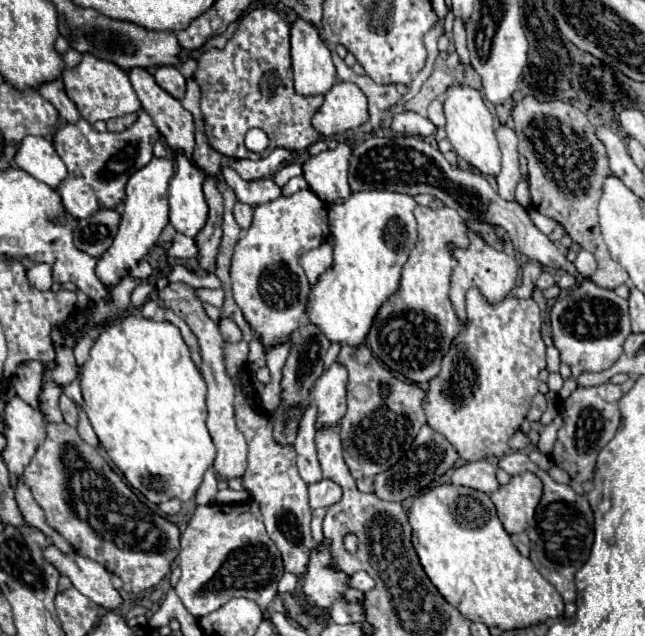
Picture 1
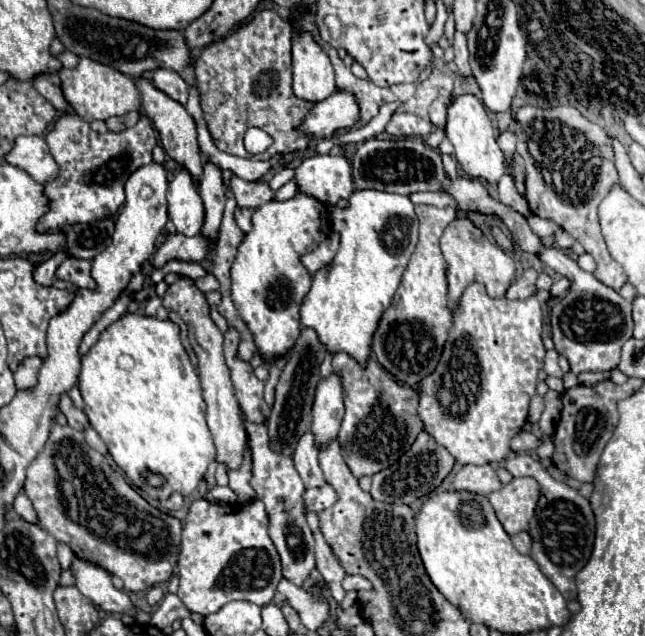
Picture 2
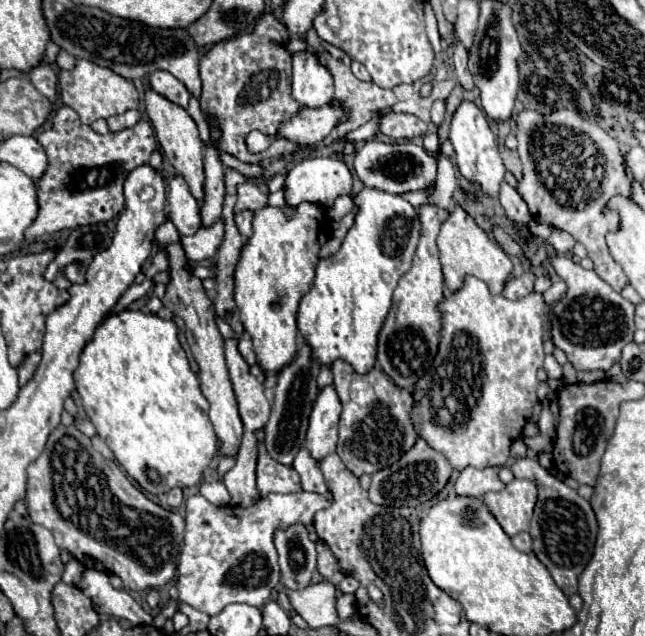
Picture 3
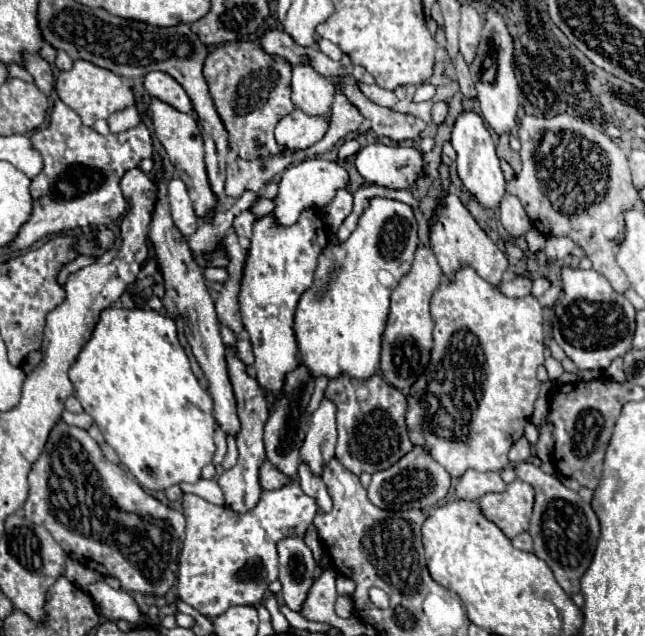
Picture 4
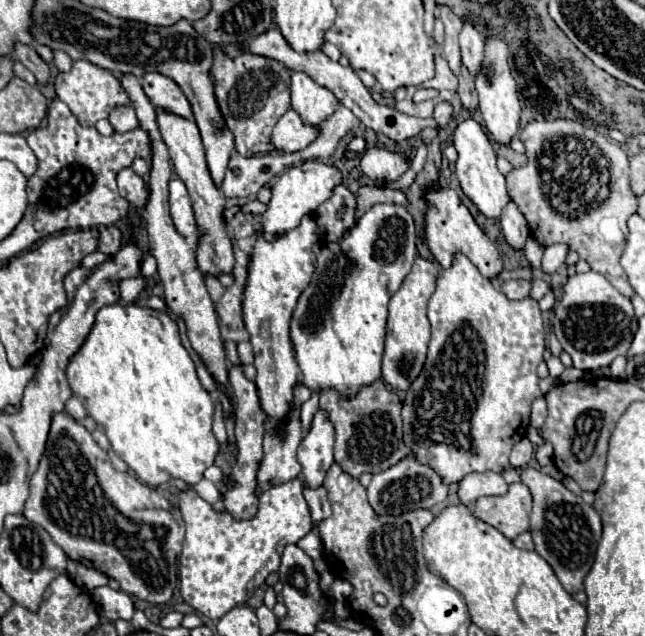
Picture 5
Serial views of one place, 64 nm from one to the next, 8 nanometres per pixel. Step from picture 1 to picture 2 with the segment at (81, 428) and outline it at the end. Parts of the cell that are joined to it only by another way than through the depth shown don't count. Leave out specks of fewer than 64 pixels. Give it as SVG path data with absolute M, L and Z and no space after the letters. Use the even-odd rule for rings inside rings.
M86 428L86 430L82 430L82 434L84 434L84 438L86 438L86 442L94 448L94 450L98 450L100 454L108 454L108 450L106 450L106 446L104 446L104 442L100 440L100 436L92 430L92 428Z

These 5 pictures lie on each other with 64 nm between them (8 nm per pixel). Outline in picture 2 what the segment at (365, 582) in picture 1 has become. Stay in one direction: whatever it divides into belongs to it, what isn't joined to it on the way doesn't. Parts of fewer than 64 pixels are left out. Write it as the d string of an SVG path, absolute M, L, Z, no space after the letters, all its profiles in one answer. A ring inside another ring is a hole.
M346 576L344 582L342 582L342 586L344 586L344 590L356 590L356 592L372 588L370 580L364 578L364 576Z

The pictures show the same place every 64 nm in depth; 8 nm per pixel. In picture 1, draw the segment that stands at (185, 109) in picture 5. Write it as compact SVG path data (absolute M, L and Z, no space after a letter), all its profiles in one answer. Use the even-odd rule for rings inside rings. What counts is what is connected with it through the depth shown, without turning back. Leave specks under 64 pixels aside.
M158 66L154 72L154 78L158 82L158 86L162 86L168 94L172 94L174 98L182 100L184 92L186 92L186 80L180 74L178 68L174 66Z

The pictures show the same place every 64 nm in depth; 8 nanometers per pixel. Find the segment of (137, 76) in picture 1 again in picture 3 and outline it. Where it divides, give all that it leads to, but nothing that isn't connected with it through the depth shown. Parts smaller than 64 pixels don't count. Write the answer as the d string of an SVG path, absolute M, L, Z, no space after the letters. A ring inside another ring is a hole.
M152 90L146 92L144 102L146 102L146 112L148 112L148 118L154 126L154 130L156 130L156 138L162 146L164 156L186 178L192 196L198 202L202 202L202 198L204 198L204 190L202 190L202 184L204 184L204 170L202 170L204 146L202 146L202 140L198 136L198 128L196 128L192 116L184 108L180 108L178 104L172 104L168 98L164 98L164 96L160 96L158 92L152 92Z

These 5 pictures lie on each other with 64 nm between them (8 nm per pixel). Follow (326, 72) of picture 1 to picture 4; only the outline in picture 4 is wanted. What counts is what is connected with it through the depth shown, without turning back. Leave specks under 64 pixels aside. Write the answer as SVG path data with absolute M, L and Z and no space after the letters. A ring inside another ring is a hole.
M310 64L292 66L292 102L306 114L328 114L334 100L330 80L324 80Z

